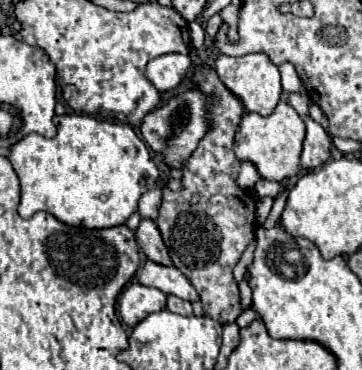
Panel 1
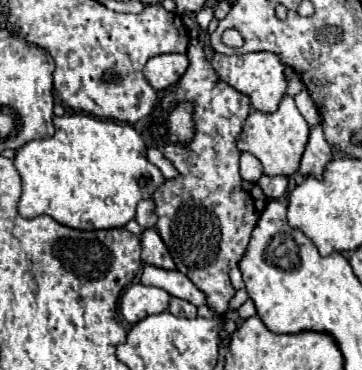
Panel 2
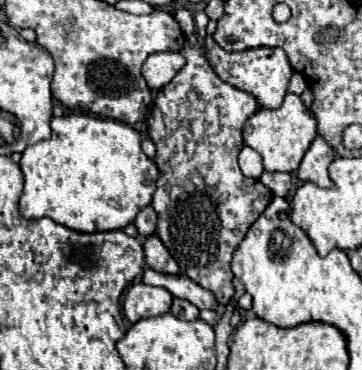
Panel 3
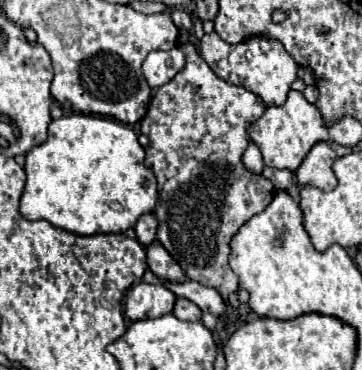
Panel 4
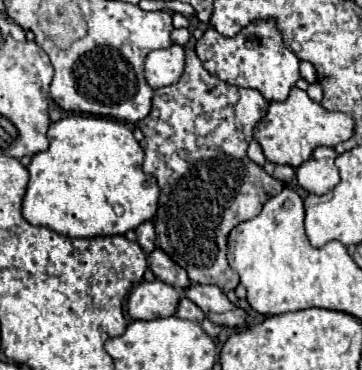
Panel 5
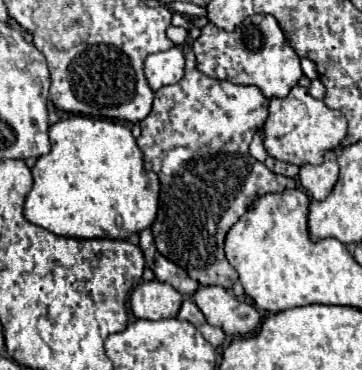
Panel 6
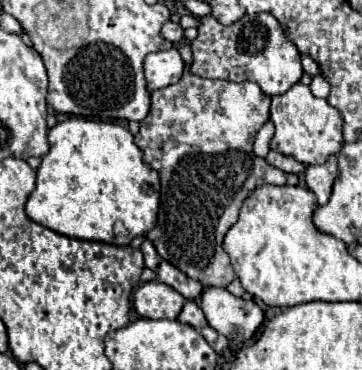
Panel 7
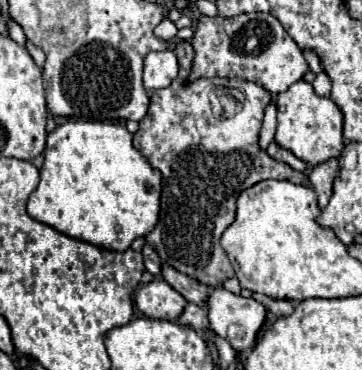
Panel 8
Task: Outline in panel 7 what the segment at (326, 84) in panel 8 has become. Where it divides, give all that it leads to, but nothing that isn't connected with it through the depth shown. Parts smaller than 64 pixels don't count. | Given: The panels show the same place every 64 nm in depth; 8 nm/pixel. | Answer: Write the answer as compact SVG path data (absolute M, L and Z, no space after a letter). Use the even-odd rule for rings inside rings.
M322 74L314 76L310 88L312 88L312 94L314 94L316 98L328 98L328 94L330 94L330 84L324 80Z

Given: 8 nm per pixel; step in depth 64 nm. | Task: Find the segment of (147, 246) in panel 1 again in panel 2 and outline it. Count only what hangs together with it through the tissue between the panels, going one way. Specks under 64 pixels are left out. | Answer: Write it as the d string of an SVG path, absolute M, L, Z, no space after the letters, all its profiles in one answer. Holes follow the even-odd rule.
M148 228L142 232L142 260L156 268L176 270L176 264L174 264L170 252L166 250L160 234L154 228Z

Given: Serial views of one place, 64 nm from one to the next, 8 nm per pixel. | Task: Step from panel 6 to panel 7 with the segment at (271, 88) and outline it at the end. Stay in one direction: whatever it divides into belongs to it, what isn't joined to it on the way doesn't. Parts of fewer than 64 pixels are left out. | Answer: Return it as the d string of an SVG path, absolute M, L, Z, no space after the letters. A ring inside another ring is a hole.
M272 14L242 16L230 26L220 24L214 16L202 16L198 36L192 40L192 54L192 74L232 82L250 80L256 82L268 96L288 92L304 74L298 48L286 38L282 26Z

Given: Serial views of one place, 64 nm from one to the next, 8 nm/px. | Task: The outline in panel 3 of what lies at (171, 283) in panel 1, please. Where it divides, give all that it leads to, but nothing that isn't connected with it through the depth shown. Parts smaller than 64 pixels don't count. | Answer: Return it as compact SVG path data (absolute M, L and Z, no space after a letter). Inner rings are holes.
M152 268L144 270L142 276L144 284L152 284L152 286L162 286L166 288L172 296L176 298L184 298L188 302L192 302L194 306L208 308L208 310L218 310L218 300L212 292L208 292L206 288L198 286L196 282L192 282L186 274L178 274L178 276L170 276L170 274L160 274L154 272Z

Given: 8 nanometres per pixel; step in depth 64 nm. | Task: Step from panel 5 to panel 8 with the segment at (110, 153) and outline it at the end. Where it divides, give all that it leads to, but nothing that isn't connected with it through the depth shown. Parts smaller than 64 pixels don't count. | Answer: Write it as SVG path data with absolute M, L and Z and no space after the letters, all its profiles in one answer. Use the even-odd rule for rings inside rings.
M68 120L48 134L40 184L28 200L28 214L70 238L96 244L104 250L124 252L136 238L146 236L156 226L160 214L160 182L162 176L132 146L132 134L126 126L112 122Z

